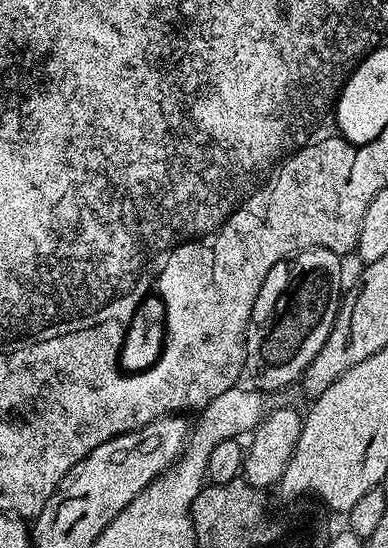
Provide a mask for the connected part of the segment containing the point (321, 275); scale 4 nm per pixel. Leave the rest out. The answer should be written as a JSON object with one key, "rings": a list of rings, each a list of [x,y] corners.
{"rings":[[[313,247],[309,251],[300,252],[295,262],[297,276],[294,277],[293,284],[278,297],[277,308],[269,323],[262,327],[254,326],[245,336],[244,374],[247,379],[249,375],[248,382],[256,390],[266,393],[274,393],[280,387],[304,376],[312,359],[327,341],[342,303],[342,256],[325,247]]]}

